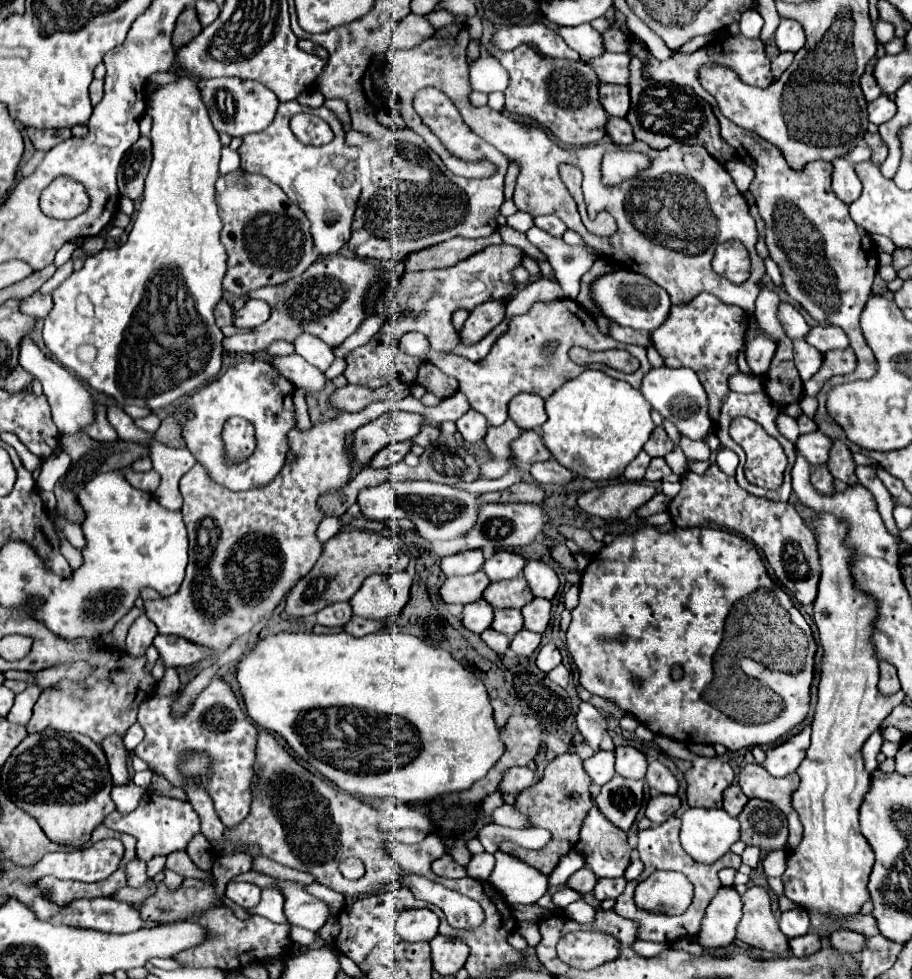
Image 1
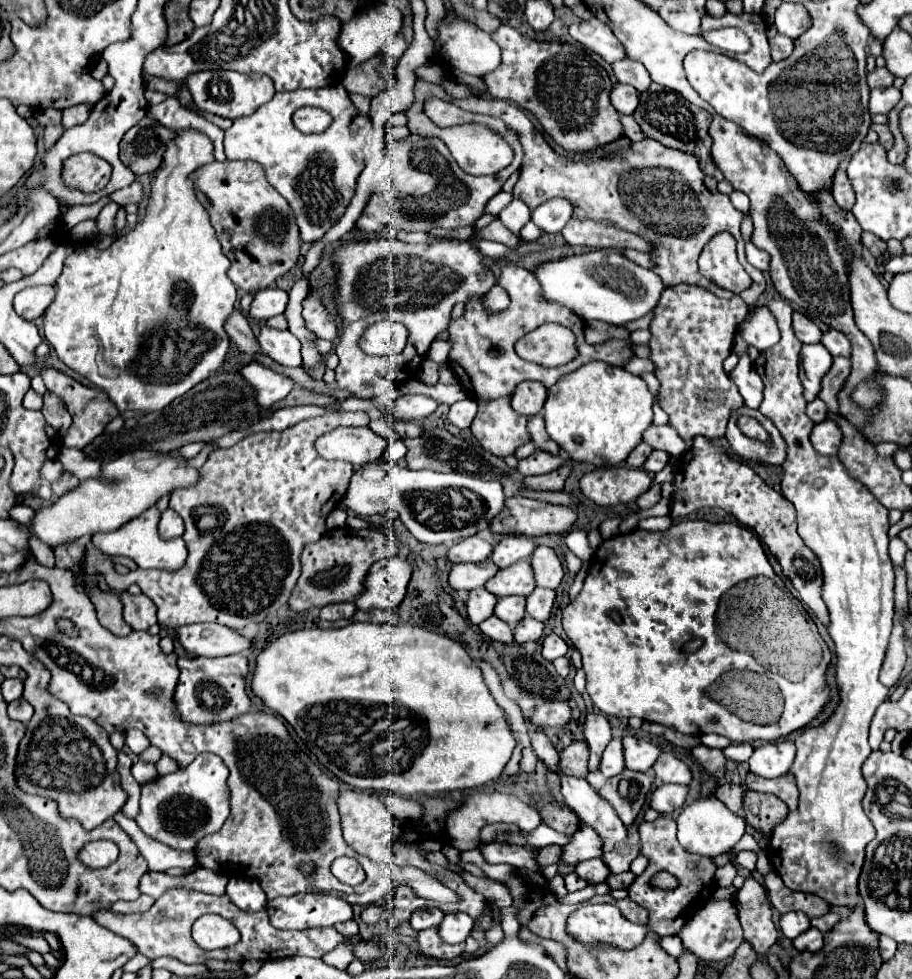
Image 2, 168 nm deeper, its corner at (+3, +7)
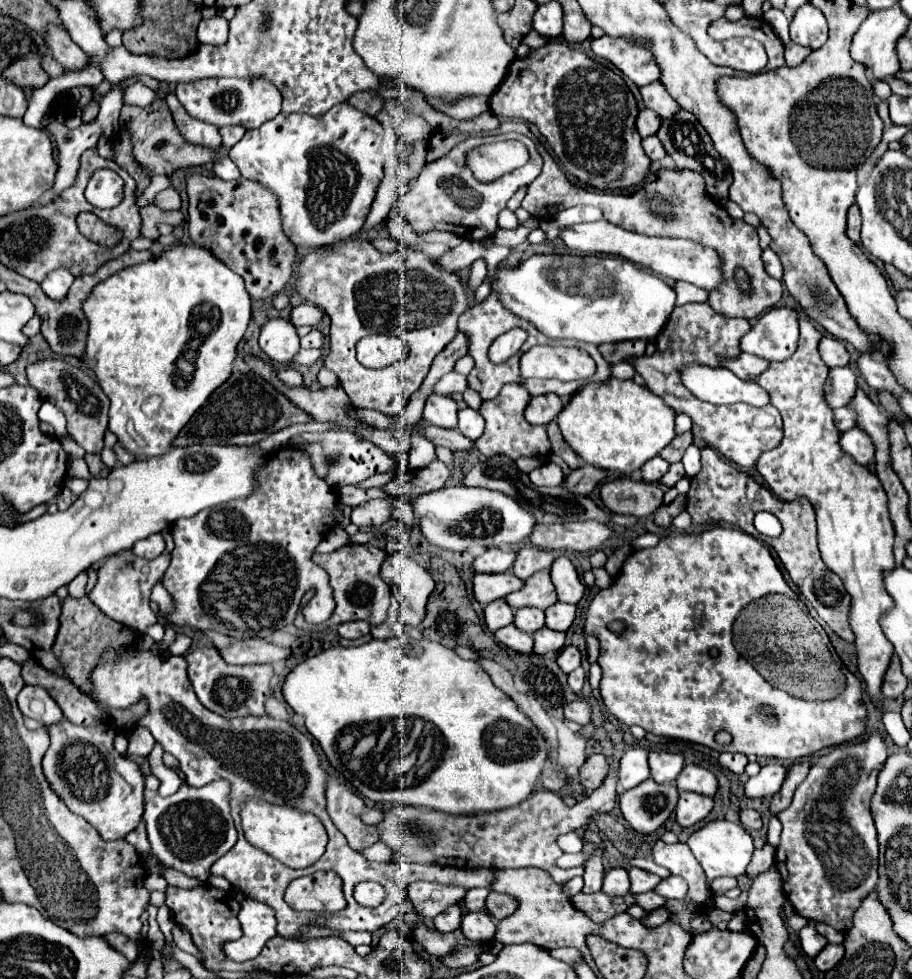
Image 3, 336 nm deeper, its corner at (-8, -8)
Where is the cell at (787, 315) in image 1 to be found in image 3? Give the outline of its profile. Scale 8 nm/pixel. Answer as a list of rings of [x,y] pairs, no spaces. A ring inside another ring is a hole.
[[[822,336],[820,344],[818,344],[818,350],[820,350],[820,358],[824,360],[824,364],[828,368],[846,366],[848,360],[850,360],[850,356],[848,356],[846,348],[842,346],[842,342],[832,338],[832,336]]]

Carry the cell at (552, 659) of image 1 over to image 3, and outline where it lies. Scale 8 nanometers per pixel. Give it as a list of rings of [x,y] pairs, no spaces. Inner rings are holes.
[[[566,646],[558,656],[558,666],[564,674],[570,674],[572,670],[576,670],[580,666],[580,660],[582,660],[580,650],[576,646]]]

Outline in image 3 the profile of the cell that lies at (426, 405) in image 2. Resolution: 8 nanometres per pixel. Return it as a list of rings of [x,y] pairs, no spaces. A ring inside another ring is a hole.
[[[430,394],[426,398],[426,406],[424,406],[422,418],[428,420],[428,424],[440,426],[440,428],[454,428],[458,424],[456,414],[458,414],[456,402],[450,396]]]

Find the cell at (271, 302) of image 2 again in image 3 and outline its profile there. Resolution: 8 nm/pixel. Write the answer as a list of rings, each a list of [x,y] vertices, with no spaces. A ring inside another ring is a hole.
[[[302,304],[302,306],[296,306],[290,310],[290,316],[288,320],[300,328],[300,326],[314,326],[318,324],[322,318],[322,310],[318,306],[312,306],[312,304]]]

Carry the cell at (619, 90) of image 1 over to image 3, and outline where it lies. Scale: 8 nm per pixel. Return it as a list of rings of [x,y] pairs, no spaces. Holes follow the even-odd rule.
[[[644,108],[644,110],[640,110],[638,116],[636,116],[636,130],[640,132],[642,138],[644,138],[644,136],[652,136],[652,134],[656,134],[656,128],[660,126],[660,120],[662,120],[662,118],[656,116],[656,112]]]

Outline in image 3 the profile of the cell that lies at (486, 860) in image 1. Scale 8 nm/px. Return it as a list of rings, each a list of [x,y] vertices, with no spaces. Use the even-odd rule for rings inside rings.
[[[562,854],[558,860],[556,860],[556,866],[560,868],[572,868],[572,866],[580,866],[588,860],[590,856],[586,854]]]

